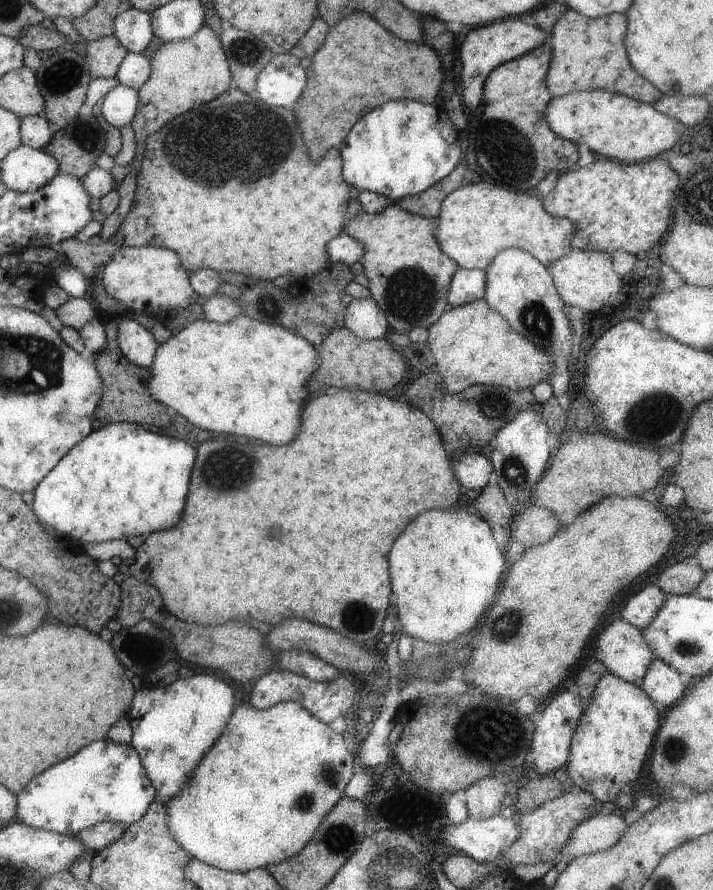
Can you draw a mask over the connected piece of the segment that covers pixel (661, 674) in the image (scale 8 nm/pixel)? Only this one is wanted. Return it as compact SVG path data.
M655 658L638 686L653 702L659 702L668 708L683 696L687 680L691 680L691 677Z

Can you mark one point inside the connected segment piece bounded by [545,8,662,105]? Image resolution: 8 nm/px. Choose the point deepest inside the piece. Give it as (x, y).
(587, 54)

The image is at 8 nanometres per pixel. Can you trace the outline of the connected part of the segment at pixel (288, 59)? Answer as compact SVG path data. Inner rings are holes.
M277 53L261 69L254 92L265 104L289 108L300 97L303 86L305 70L299 66L298 58L289 53Z

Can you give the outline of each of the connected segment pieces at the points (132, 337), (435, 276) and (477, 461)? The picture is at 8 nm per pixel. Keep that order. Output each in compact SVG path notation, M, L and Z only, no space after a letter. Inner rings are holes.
M133 314L127 315L121 320L118 326L118 341L120 342L120 347L125 356L136 365L140 367L150 368L155 360L157 354L157 340L155 336L149 331L148 324L141 321L136 322L133 318Z
M391 202L380 213L374 215L362 210L355 218L344 222L341 234L345 233L348 237L358 240L364 248L359 262L368 280L367 289L370 297L385 314L388 326L397 332L406 334L411 328L427 328L449 307L447 299L449 285L459 267L440 249L435 237L437 225L437 217L422 217L410 213L403 210L397 202Z
M462 454L453 460L453 470L465 488L483 490L492 481L492 464L480 454Z

